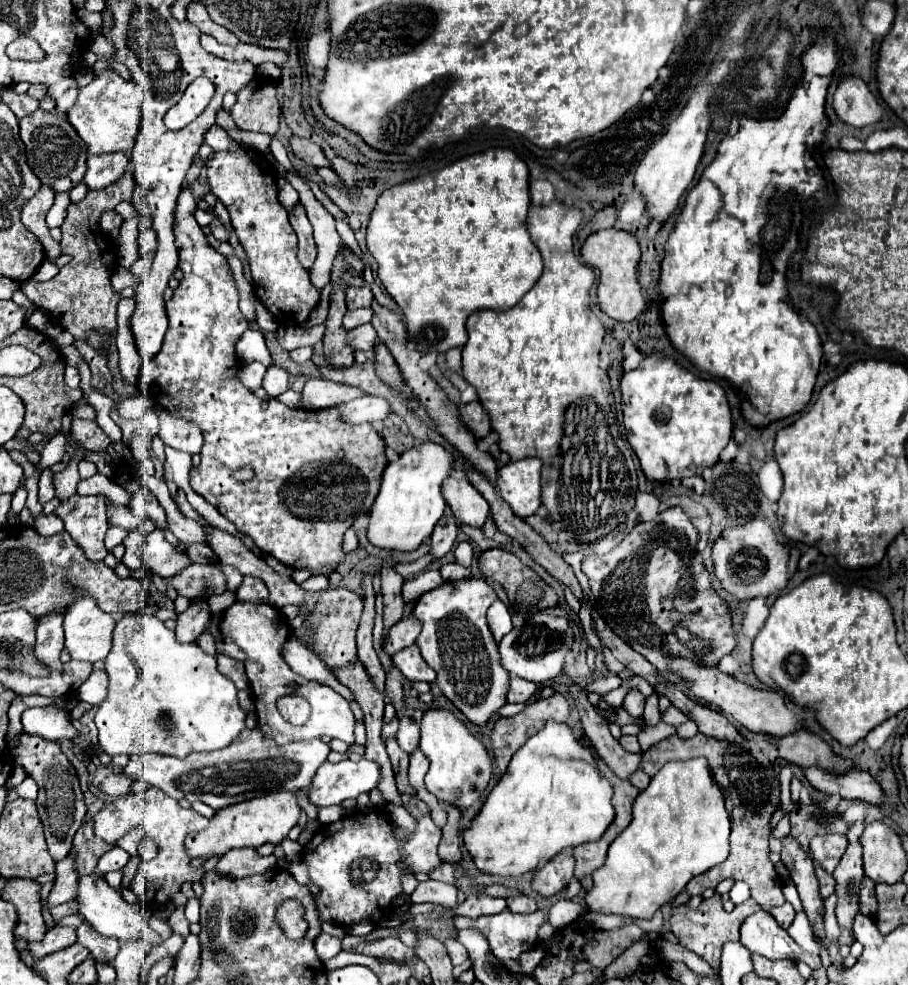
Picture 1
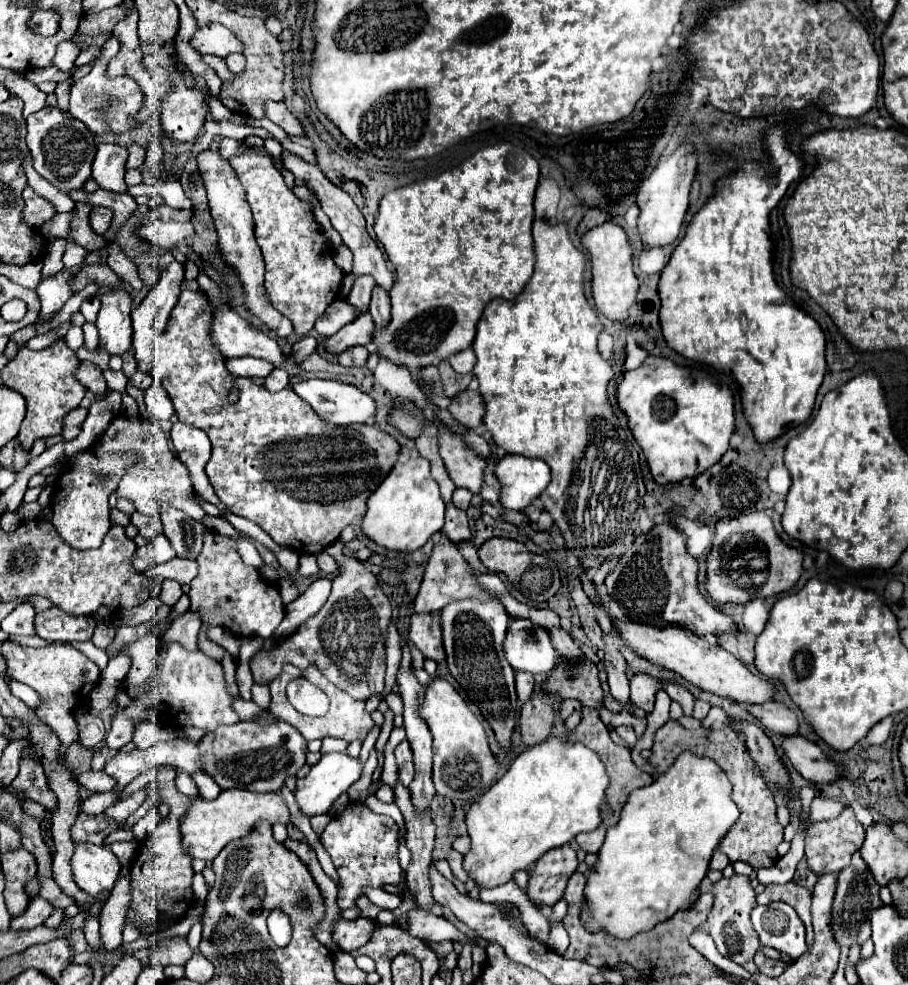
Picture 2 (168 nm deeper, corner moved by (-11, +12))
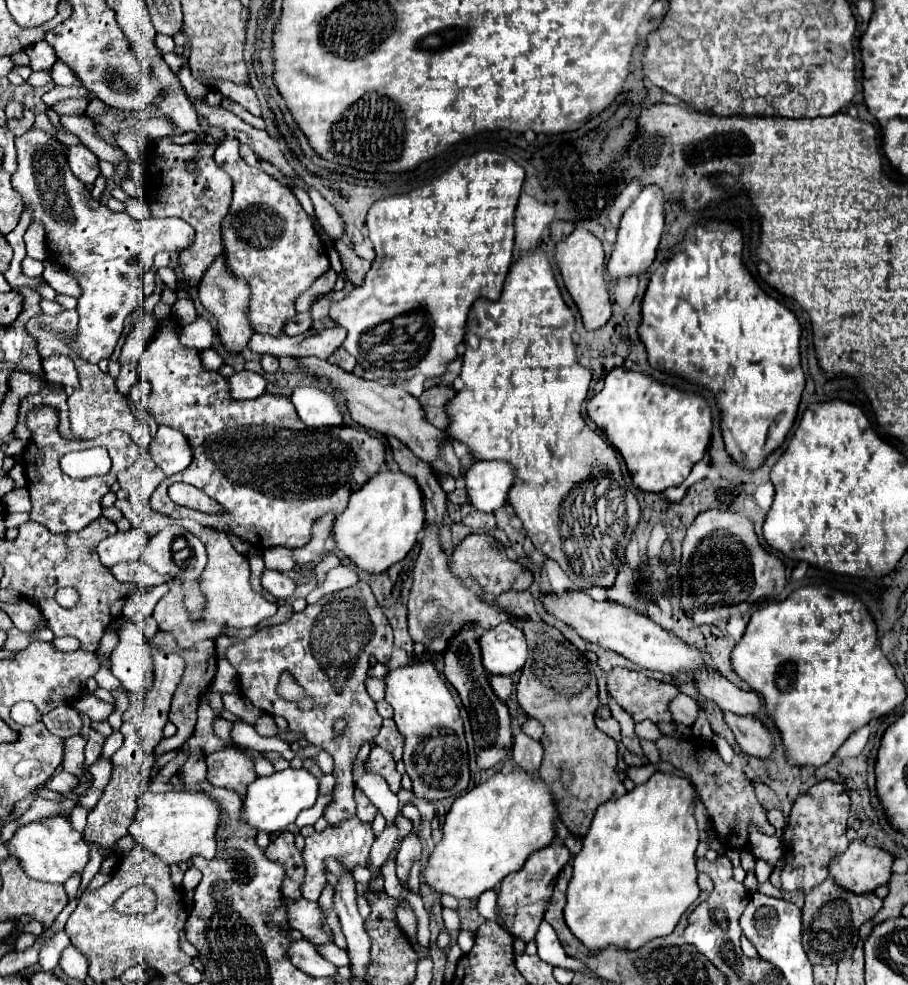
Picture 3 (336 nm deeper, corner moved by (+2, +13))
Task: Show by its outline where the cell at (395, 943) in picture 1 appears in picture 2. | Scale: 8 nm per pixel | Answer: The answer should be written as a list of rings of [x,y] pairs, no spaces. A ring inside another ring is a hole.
[[[341,917],[339,923],[335,925],[333,939],[337,941],[337,945],[343,951],[355,951],[355,949],[363,947],[371,939],[373,931],[375,931],[375,923],[371,919],[359,917],[355,921],[345,921]]]

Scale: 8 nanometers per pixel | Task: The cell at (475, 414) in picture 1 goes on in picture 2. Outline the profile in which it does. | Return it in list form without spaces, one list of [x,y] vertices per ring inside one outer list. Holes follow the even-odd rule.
[[[463,391],[451,399],[449,413],[465,427],[479,427],[485,417],[485,401],[479,391]]]

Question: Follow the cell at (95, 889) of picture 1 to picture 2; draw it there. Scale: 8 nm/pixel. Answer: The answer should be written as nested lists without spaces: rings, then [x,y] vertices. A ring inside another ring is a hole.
[[[75,843],[71,867],[75,883],[93,897],[111,891],[121,871],[121,863],[111,849],[89,843]]]

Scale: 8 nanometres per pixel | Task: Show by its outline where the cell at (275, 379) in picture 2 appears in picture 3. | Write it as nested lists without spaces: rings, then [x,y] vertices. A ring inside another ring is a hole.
[[[242,370],[242,372],[236,372],[228,378],[228,386],[230,386],[230,394],[232,398],[236,400],[252,400],[252,398],[258,398],[260,394],[264,394],[266,390],[266,380],[256,374],[256,372],[248,372],[248,370]]]

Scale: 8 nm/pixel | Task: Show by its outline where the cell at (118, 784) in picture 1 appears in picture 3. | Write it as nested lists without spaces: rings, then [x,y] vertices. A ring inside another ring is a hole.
[[[58,772],[58,774],[54,774],[46,784],[44,784],[44,788],[48,788],[48,790],[52,790],[52,792],[64,792],[64,794],[68,794],[74,786],[78,786],[78,782],[76,782],[76,778],[72,778],[72,774],[68,774],[68,772]]]

